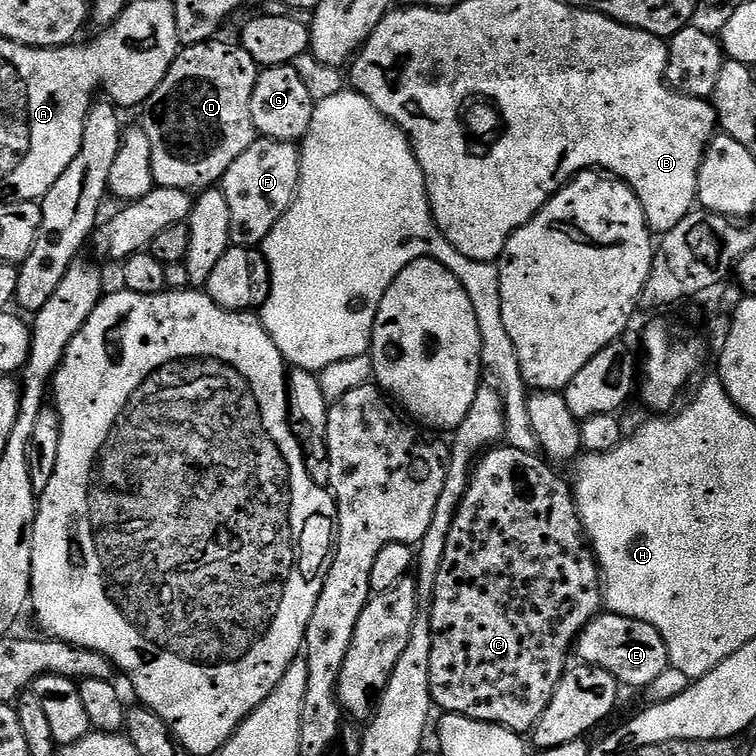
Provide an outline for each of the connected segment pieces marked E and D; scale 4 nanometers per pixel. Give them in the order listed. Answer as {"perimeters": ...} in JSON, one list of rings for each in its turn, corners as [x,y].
{"perimeters":[[[[601,614],[580,631],[580,637],[574,642],[574,652],[579,663],[598,666],[614,674],[617,684],[628,688],[647,690],[670,665],[666,642],[654,626],[638,622],[634,618]]],[[[217,38],[205,44],[181,47],[158,90],[144,101],[144,117],[138,120],[139,127],[150,140],[150,166],[155,187],[207,190],[223,181],[226,170],[234,166],[234,158],[238,158],[258,136],[250,118],[250,94],[254,92],[257,75],[254,58],[250,58],[238,42],[227,44],[224,38]]]]}

